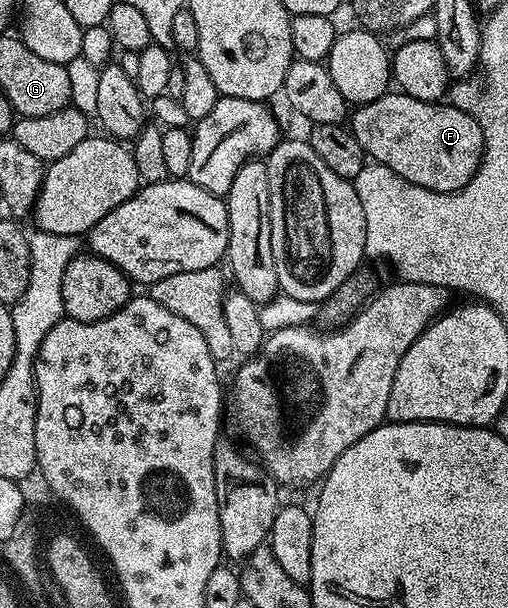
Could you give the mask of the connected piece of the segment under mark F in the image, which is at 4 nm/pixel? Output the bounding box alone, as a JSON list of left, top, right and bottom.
[347,92,485,194]

